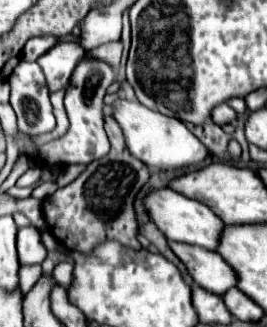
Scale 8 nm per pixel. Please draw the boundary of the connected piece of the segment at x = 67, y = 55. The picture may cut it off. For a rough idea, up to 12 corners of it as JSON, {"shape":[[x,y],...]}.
{"shape":[[60,42],[38,58],[50,92],[66,86],[84,48]]}

